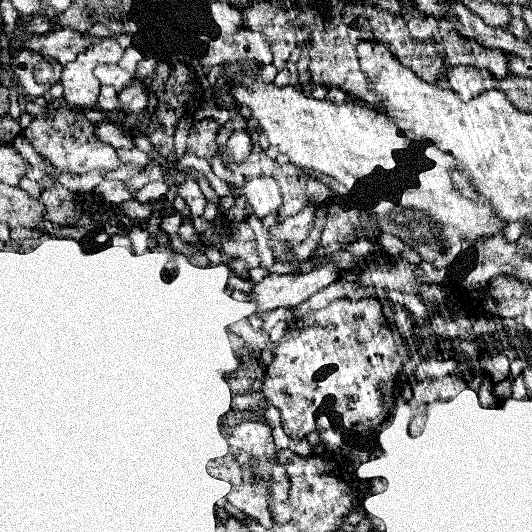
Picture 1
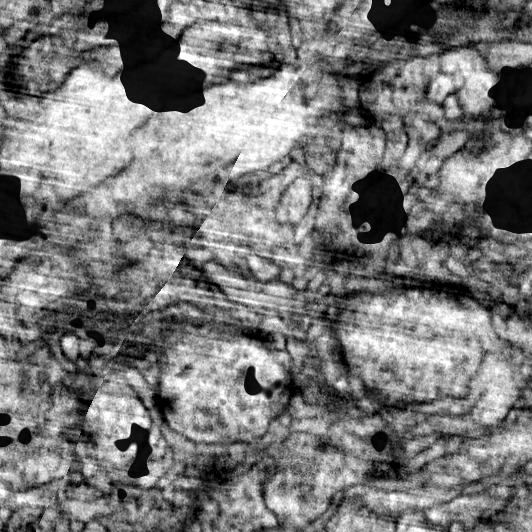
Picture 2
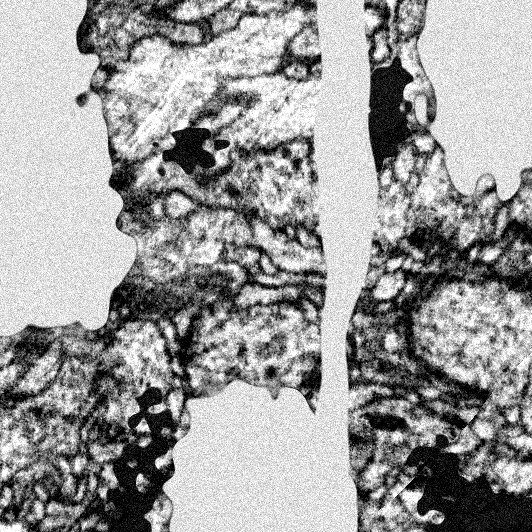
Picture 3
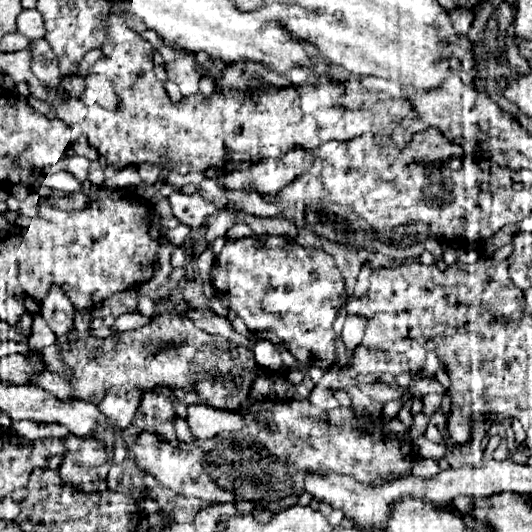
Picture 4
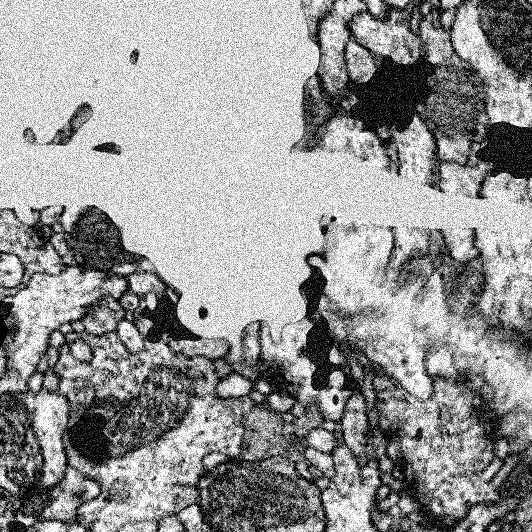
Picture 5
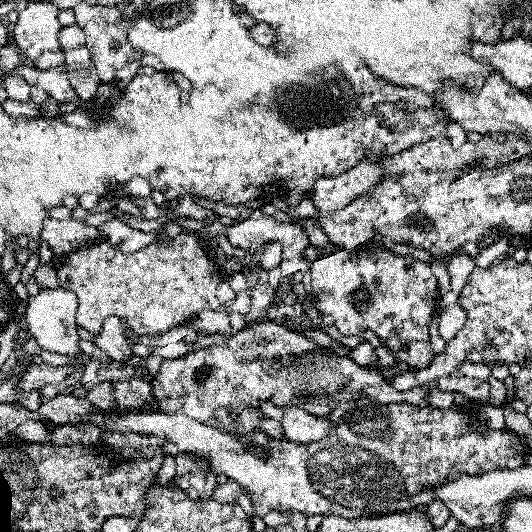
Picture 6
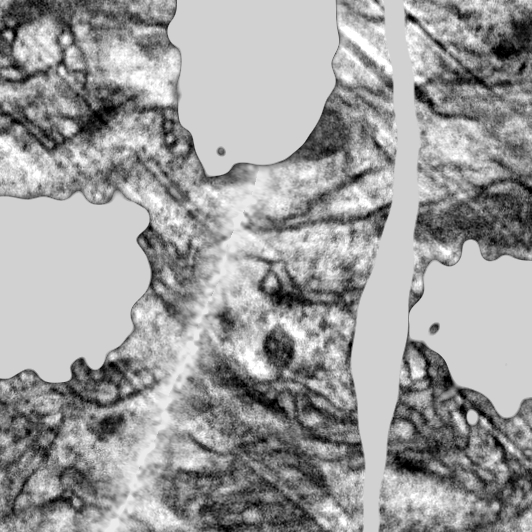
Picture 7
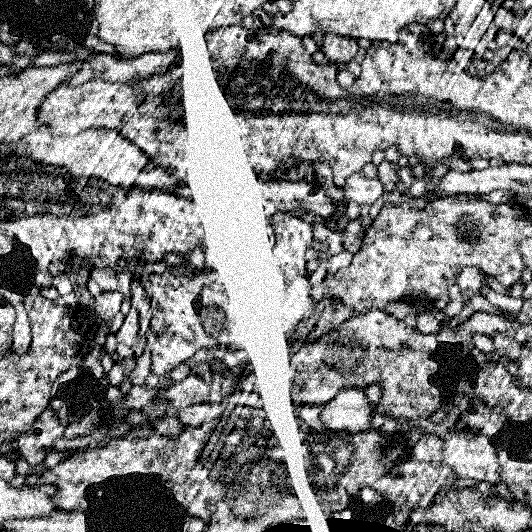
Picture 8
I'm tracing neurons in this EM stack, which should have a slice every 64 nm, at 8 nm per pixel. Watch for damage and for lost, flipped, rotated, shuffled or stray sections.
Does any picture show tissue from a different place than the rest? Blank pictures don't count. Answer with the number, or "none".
5

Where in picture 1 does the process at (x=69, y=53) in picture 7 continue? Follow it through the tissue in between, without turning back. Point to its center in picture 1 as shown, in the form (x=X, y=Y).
(x=109, y=75)

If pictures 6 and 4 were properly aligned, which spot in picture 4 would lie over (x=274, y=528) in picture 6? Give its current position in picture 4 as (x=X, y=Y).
(x=163, y=516)

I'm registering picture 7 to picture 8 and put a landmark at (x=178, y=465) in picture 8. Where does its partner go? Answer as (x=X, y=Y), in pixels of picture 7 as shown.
(x=346, y=500)

